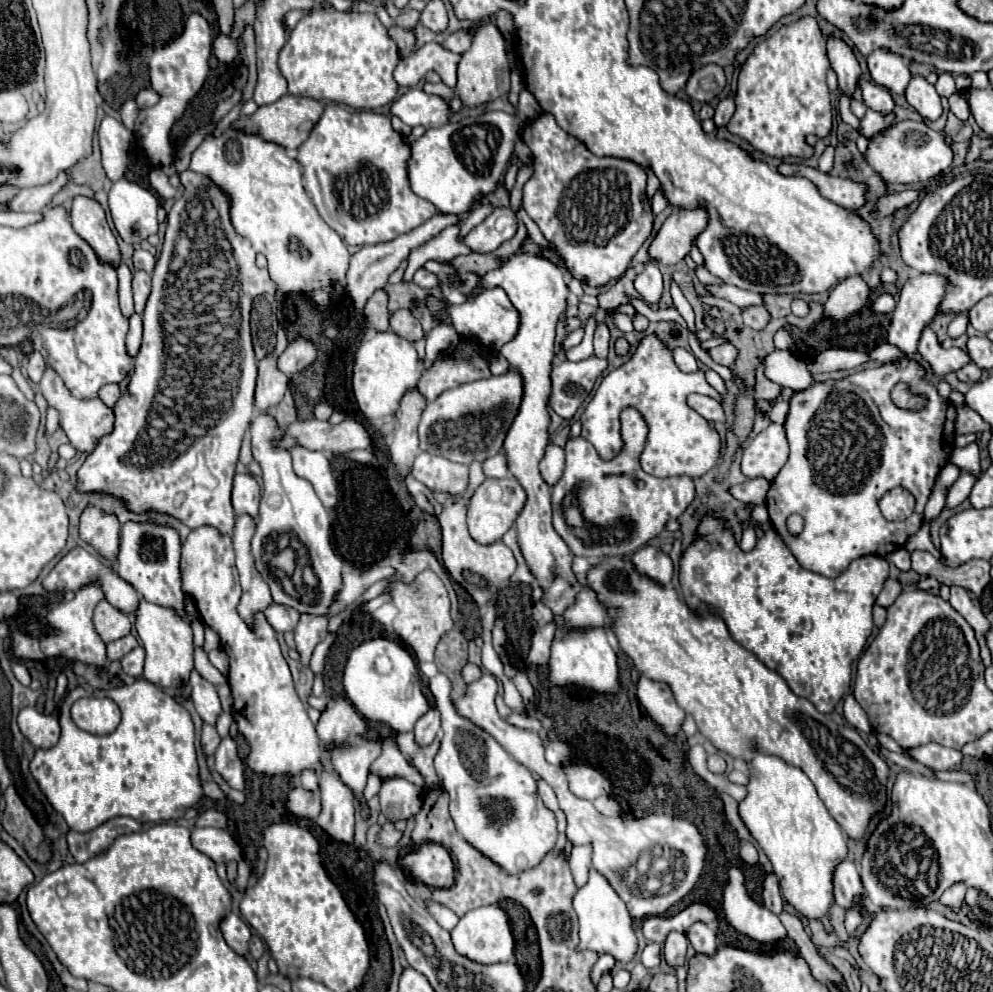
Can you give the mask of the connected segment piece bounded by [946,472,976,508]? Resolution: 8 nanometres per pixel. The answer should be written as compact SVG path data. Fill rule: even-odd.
M964 472L964 476L960 476L954 486L948 490L948 498L946 498L946 508L956 508L960 506L968 496L970 496L970 490L974 486L974 476Z

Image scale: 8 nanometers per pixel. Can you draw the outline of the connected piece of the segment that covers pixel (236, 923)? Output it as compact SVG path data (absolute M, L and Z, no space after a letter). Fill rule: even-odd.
M228 914L228 916L222 920L220 928L222 928L222 932L224 932L224 938L226 938L228 946L230 946L236 954L248 958L248 954L250 954L250 950L248 950L250 928L248 928L248 924L246 924L240 916Z

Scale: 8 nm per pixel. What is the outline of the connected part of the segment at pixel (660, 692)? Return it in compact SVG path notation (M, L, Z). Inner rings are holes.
M640 678L638 682L638 700L646 708L648 716L666 732L676 734L684 720L684 710L676 704L670 688L662 682L652 682Z

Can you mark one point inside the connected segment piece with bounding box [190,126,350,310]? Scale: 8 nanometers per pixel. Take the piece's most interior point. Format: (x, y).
(268, 204)

